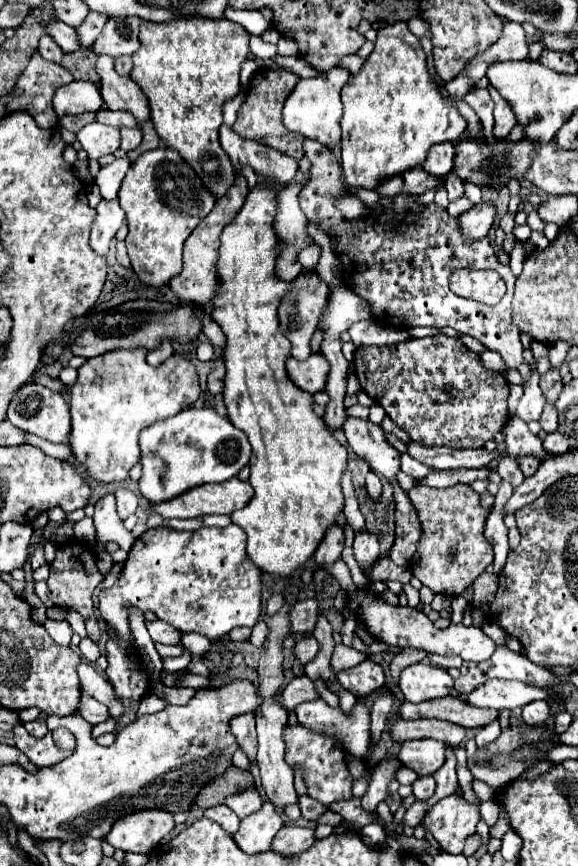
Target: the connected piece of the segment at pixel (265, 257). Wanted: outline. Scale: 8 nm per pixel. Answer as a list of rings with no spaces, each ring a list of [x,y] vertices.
[[[259,184],[247,196],[247,202],[235,216],[235,220],[221,234],[219,248],[219,278],[221,292],[213,298],[213,320],[221,326],[227,336],[225,344],[225,408],[229,420],[235,428],[243,430],[253,448],[251,454],[251,486],[255,496],[251,502],[231,514],[231,520],[241,526],[247,534],[247,556],[249,560],[267,574],[279,578],[289,578],[297,568],[301,568],[319,548],[327,530],[335,526],[337,516],[343,512],[343,492],[341,478],[347,470],[349,454],[343,444],[339,444],[327,430],[325,422],[313,414],[313,396],[297,388],[285,372],[285,358],[289,356],[289,340],[279,330],[279,304],[291,286],[291,282],[275,278],[277,260],[277,236],[273,232],[275,220],[275,190]]]

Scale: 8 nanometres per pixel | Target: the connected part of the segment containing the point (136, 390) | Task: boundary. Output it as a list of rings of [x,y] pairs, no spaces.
[[[145,348],[137,350],[113,350],[103,356],[87,360],[79,368],[77,382],[69,388],[69,406],[71,406],[71,434],[69,434],[69,446],[73,452],[75,462],[83,468],[83,472],[97,480],[97,482],[121,482],[129,476],[129,470],[135,462],[139,462],[139,432],[151,426],[155,420],[163,420],[169,416],[175,416],[189,404],[193,404],[199,396],[199,380],[195,366],[175,354],[167,362],[163,362],[159,368],[151,368],[145,362]]]

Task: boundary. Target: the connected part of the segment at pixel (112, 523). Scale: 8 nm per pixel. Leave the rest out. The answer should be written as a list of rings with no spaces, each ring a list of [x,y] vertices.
[[[107,494],[95,502],[92,519],[96,528],[96,542],[100,551],[106,551],[104,543],[107,542],[117,542],[125,552],[131,550],[135,538],[129,534],[129,530],[125,530],[123,522],[119,520],[113,494]]]

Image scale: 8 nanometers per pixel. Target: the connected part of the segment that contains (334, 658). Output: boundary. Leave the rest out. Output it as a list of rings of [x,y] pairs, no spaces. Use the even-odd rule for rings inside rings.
[[[337,644],[333,654],[331,654],[331,670],[333,672],[341,672],[347,670],[355,664],[361,664],[363,660],[367,660],[367,654],[361,650],[355,650],[353,646],[345,646],[345,644]]]

